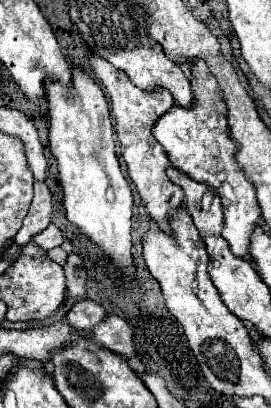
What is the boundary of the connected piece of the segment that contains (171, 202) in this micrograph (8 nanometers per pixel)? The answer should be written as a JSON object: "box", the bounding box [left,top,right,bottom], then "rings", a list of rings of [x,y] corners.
{"box":[89,54,183,232],"rings":[[[91,54],[89,62],[91,62],[91,70],[93,70],[95,78],[99,80],[99,84],[103,86],[103,90],[109,98],[111,116],[115,118],[115,130],[117,130],[117,138],[119,138],[119,144],[121,144],[121,156],[127,162],[127,172],[133,180],[133,184],[137,186],[137,192],[139,192],[149,216],[157,220],[161,230],[169,232],[169,222],[167,222],[169,212],[183,202],[183,190],[167,178],[165,170],[171,162],[169,162],[165,150],[161,148],[161,144],[157,144],[157,140],[153,140],[151,126],[155,124],[155,120],[163,112],[167,112],[175,104],[175,100],[165,88],[157,88],[157,90],[151,90],[151,92],[137,88],[125,76],[125,72],[117,70],[115,66],[111,66],[101,56]]]}

